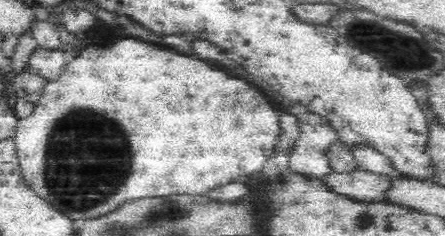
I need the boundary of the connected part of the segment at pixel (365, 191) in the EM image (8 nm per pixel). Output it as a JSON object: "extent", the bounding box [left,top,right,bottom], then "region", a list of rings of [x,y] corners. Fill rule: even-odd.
{"extent":[318,168,388,203],"region":[[[358,168],[348,172],[331,170],[318,179],[328,192],[365,203],[382,202],[381,192],[388,186],[388,177],[374,175]]]}

